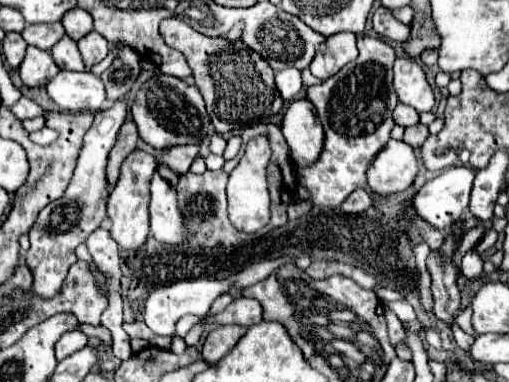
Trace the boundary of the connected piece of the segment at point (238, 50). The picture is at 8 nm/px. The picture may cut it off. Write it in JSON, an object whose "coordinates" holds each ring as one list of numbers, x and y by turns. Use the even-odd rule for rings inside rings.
{"coordinates":[[170,17,162,21,160,33,166,45,186,55,186,61,194,71,196,87,204,97,206,111,212,119,216,133,228,133,248,125,256,125,282,111,284,101,276,91,274,71,258,53,244,49,242,41,236,41,232,45,224,37,216,37,216,39,206,37,194,31,178,17]]}

